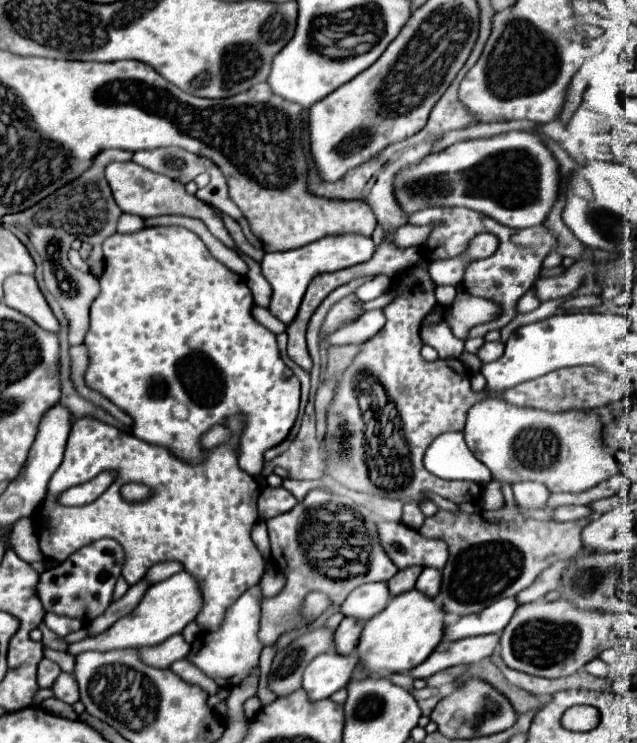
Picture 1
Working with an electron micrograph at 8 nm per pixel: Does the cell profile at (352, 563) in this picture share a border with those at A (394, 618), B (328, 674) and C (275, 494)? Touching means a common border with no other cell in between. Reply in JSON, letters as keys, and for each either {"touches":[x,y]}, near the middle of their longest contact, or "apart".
{"A":"apart","B":"apart","C":{"touches":[282,513]}}

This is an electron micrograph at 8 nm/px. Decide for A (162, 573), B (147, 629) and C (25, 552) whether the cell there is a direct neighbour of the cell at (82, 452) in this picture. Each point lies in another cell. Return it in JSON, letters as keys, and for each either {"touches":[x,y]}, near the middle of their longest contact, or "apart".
{"A":{"touches":[164,561]},"B":{"touches":[199,591]},"C":{"touches":[39,541]}}

